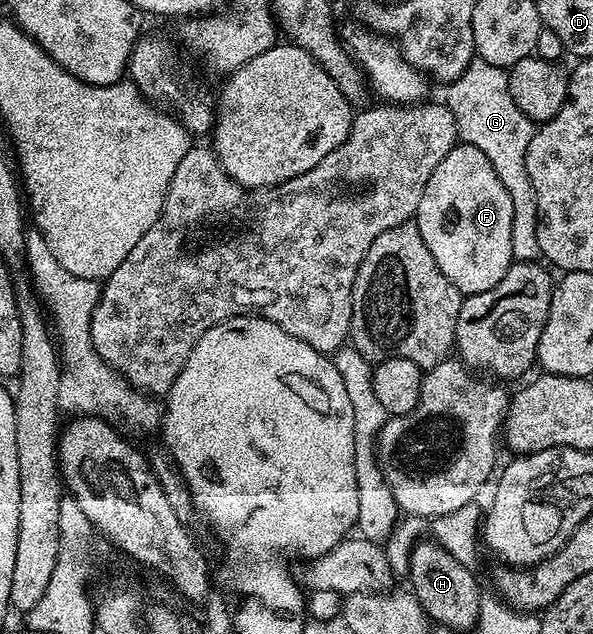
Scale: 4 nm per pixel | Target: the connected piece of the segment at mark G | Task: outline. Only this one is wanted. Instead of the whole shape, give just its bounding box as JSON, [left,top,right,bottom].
[447,58,541,261]

